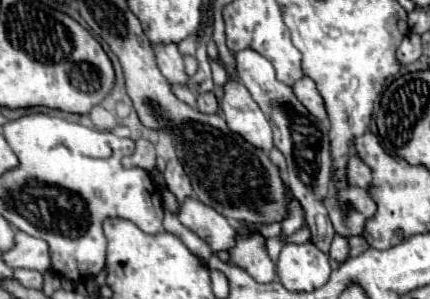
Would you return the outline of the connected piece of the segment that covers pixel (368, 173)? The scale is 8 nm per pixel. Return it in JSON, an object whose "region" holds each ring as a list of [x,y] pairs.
{"region":[[[352,153],[350,155],[350,163],[348,163],[348,181],[352,185],[358,185],[358,187],[372,187],[372,169],[356,155]]]}

